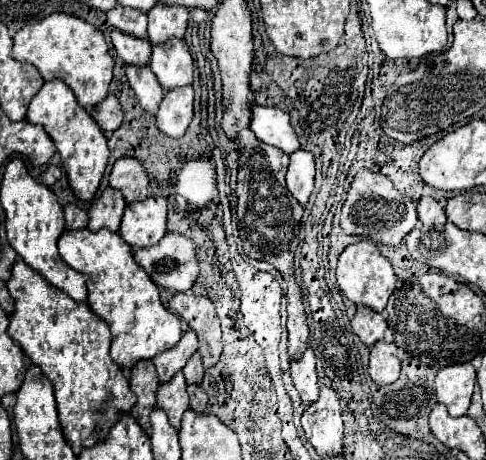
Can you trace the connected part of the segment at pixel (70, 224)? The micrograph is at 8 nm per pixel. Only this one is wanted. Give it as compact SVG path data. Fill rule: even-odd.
M66 205L64 207L64 219L66 219L66 229L68 231L78 231L84 229L88 223L88 215L84 209L76 207L76 205Z

